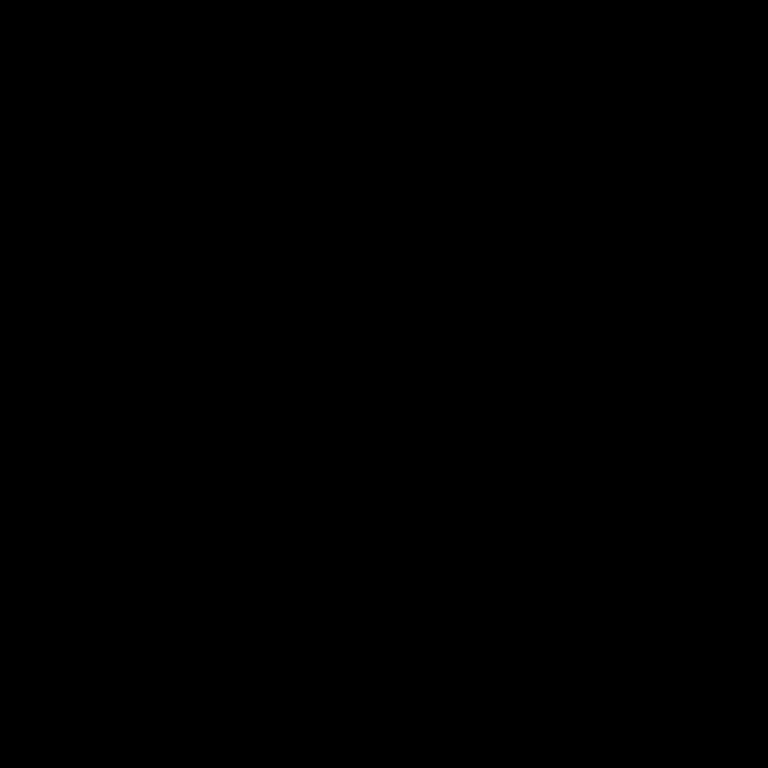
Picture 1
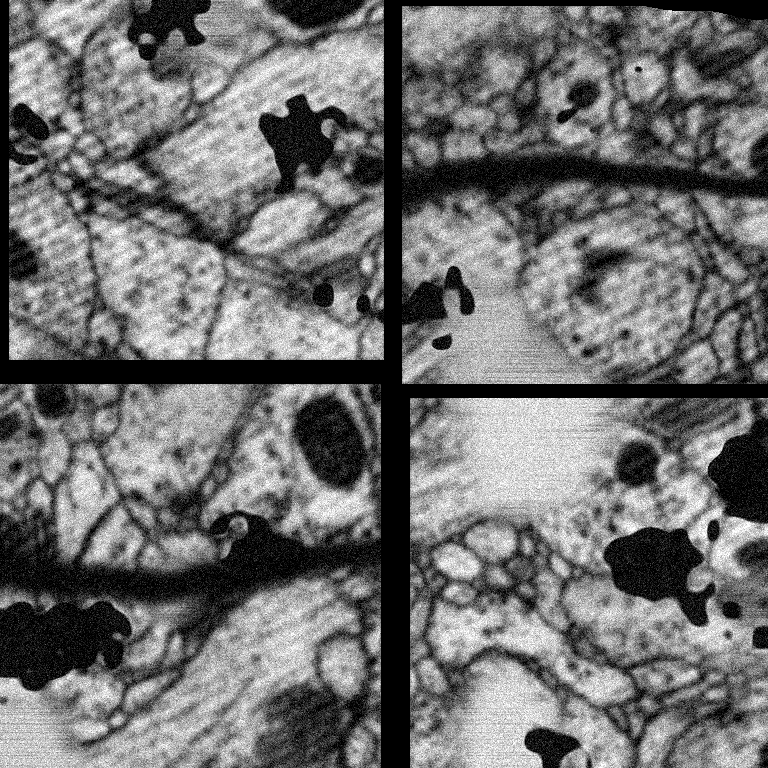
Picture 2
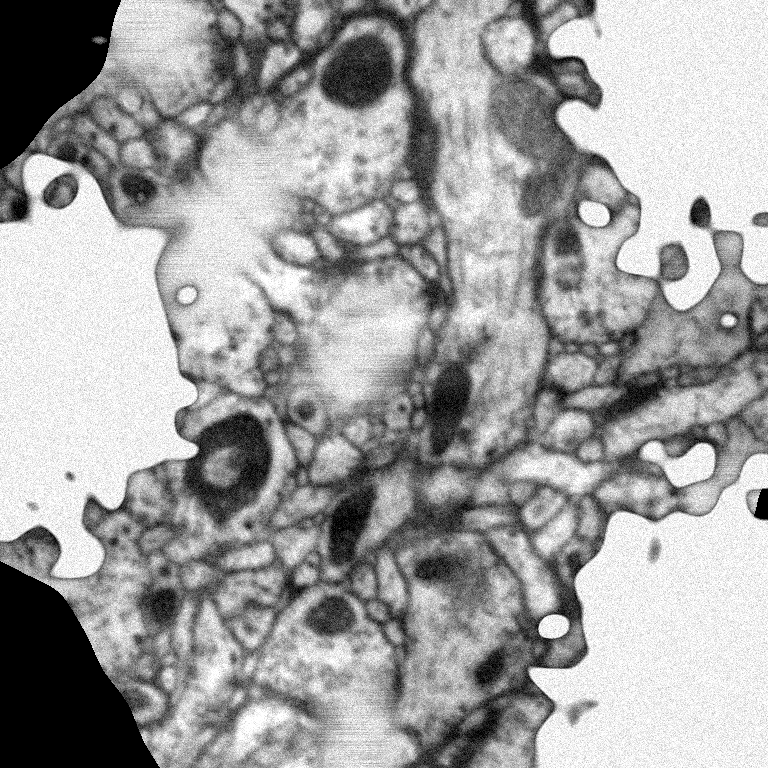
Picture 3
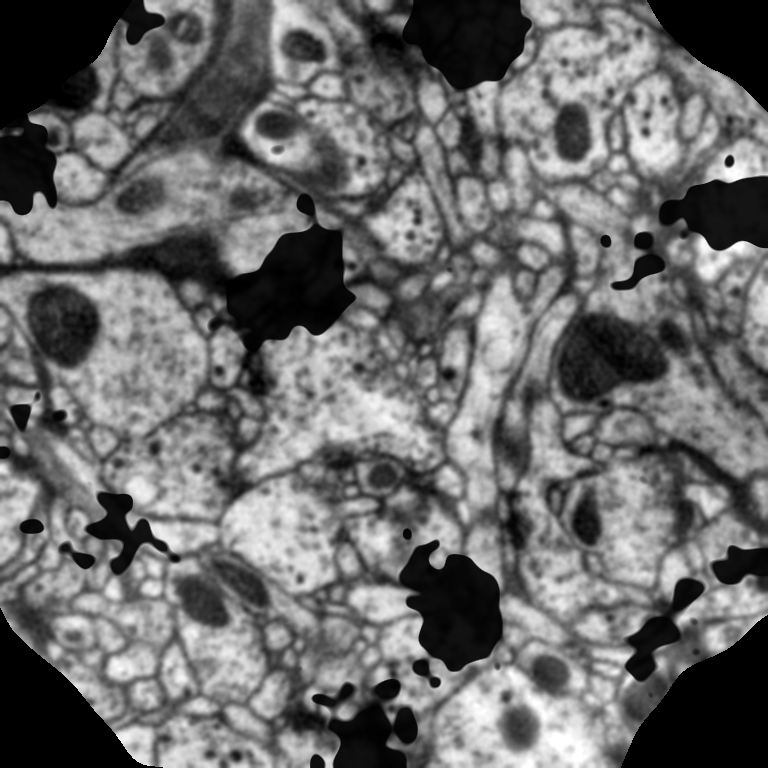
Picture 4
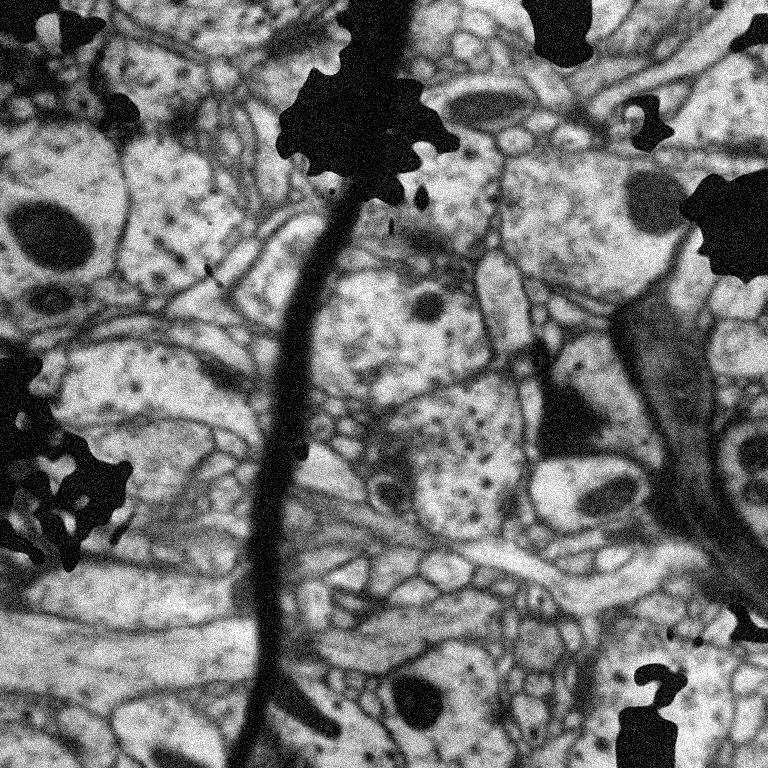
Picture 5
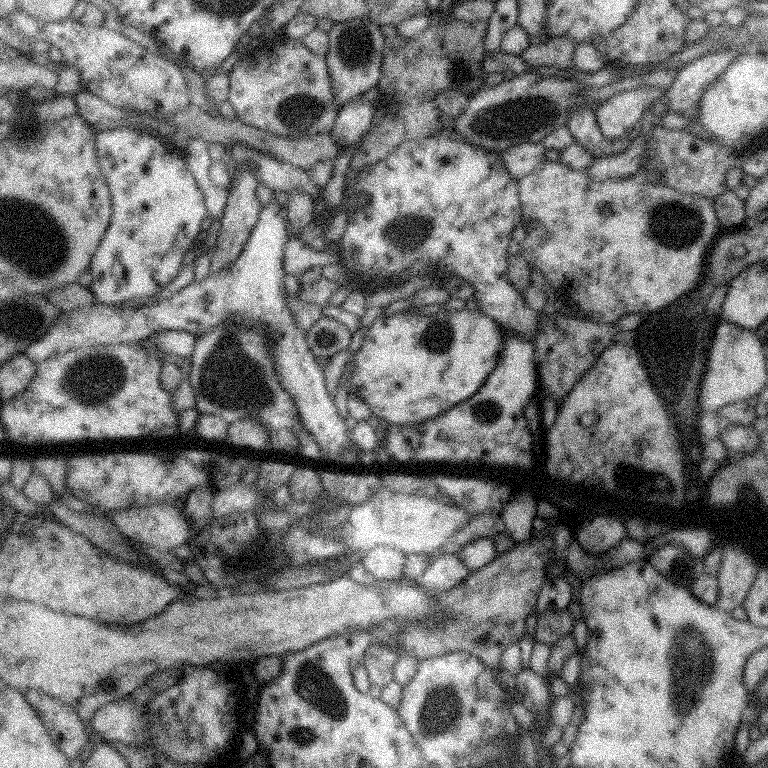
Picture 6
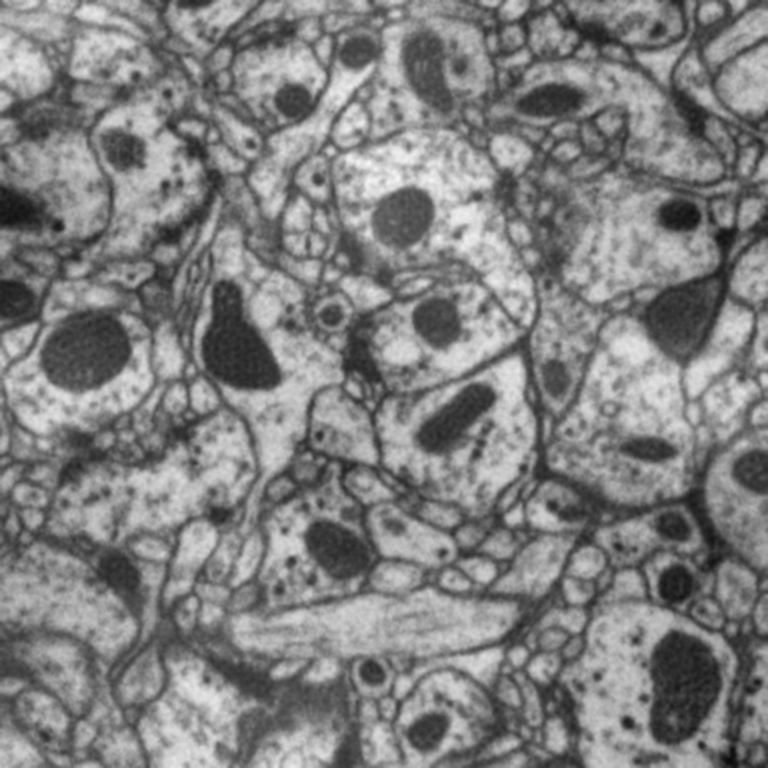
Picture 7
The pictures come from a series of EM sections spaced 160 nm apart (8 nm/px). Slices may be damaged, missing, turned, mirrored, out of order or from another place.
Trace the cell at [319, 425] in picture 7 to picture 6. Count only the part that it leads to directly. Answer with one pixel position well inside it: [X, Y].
[253, 292]

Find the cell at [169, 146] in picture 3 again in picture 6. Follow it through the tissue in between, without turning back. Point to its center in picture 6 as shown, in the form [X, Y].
[408, 368]

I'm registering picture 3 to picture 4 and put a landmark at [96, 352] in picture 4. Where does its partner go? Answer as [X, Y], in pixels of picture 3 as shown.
[346, 97]

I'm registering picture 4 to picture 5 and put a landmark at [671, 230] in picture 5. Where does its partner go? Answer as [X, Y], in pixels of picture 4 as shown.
[67, 276]

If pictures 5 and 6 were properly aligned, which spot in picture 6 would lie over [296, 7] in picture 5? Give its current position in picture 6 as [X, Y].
[271, 10]

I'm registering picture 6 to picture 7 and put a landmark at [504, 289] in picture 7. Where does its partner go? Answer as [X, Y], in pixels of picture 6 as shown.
[502, 311]

